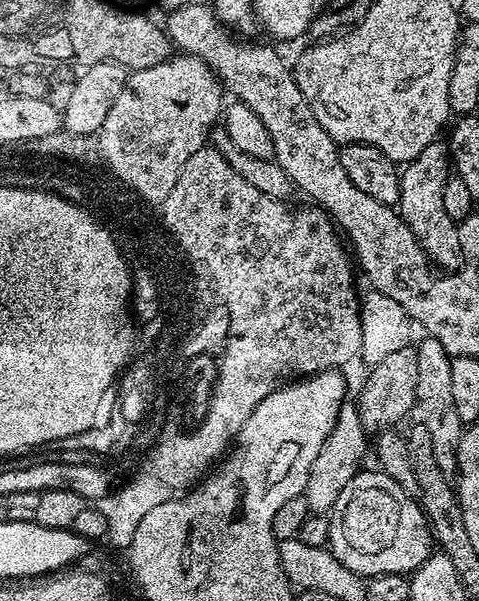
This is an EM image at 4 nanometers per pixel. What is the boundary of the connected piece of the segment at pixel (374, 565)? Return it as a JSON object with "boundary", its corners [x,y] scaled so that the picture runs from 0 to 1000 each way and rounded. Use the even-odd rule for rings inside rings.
{"boundary":[[[752,782],[720,807],[687,850],[691,889],[683,908],[699,930],[752,962],[860,955],[908,918],[896,864],[860,824],[829,825],[837,832],[837,872],[829,872],[829,899],[812,905],[812,819],[839,815],[841,809],[804,785]]]}

